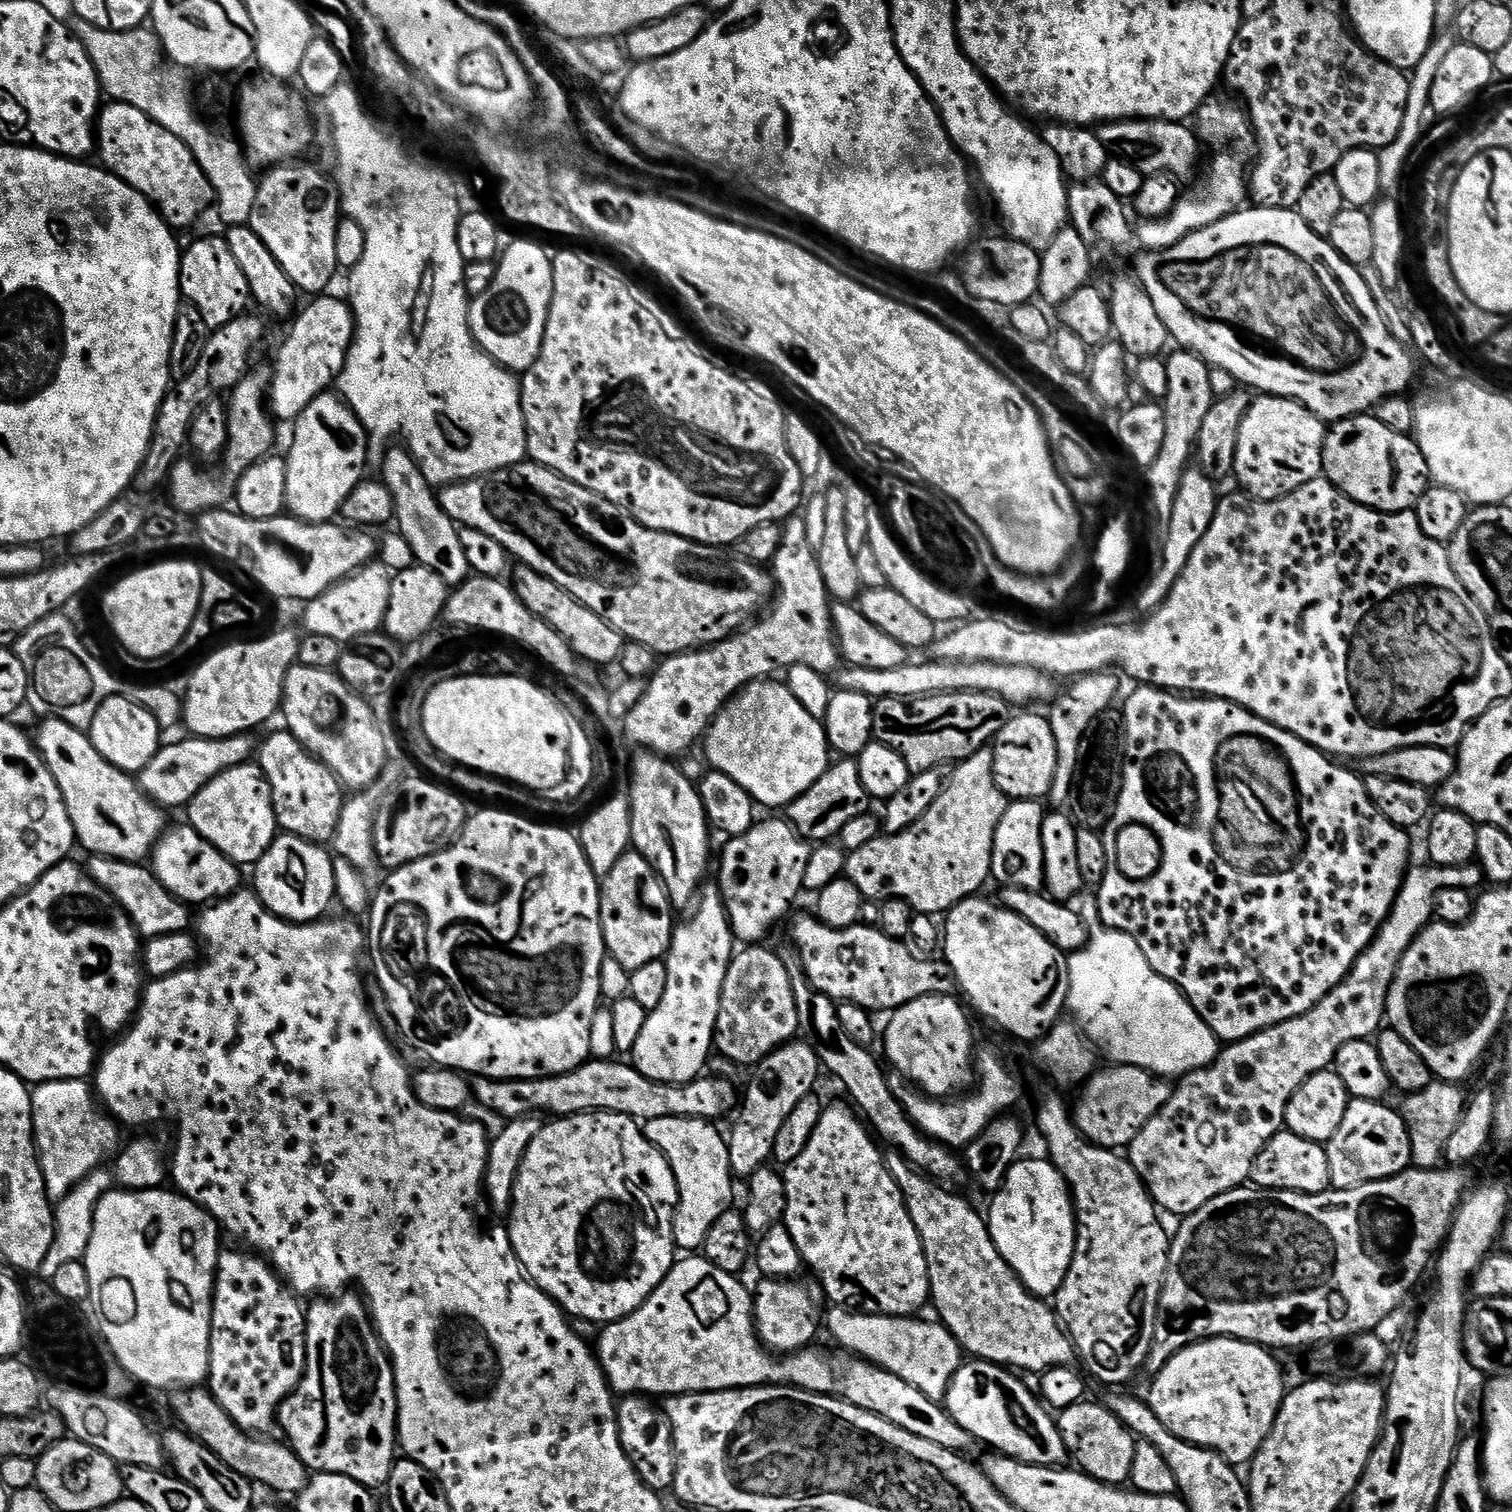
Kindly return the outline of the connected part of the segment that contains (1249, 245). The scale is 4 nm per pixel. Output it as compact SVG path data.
M1248 206L1238 212L1231 212L1226 218L1222 218L1218 222L1214 222L1214 226L1206 226L1202 230L1198 230L1194 234L1190 234L1186 238L1182 238L1182 242L1178 242L1174 246L1164 249L1162 252L1149 252L1147 250L1139 253L1141 256L1136 260L1136 269L1134 269L1134 275L1139 280L1141 286L1146 290L1146 294L1150 294L1150 302L1154 302L1154 310L1158 310L1158 318L1162 318L1162 322L1166 322L1166 330L1169 337L1173 341L1176 340L1181 349L1189 352L1196 353L1197 356L1208 363L1210 366L1215 366L1226 370L1226 374L1230 374L1235 378L1237 385L1243 386L1248 390L1255 390L1260 394L1267 394L1270 396L1285 396L1291 400L1296 400L1302 406L1306 406L1311 412L1316 415L1319 420L1325 422L1335 422L1337 420L1348 420L1351 416L1362 416L1371 413L1375 409L1376 405L1382 403L1384 400L1391 400L1393 396L1397 394L1407 393L1407 388L1412 384L1412 360L1414 356L1411 351L1401 341L1394 338L1394 334L1386 326L1386 322L1382 318L1382 314L1378 310L1378 306L1374 302L1374 294L1370 294L1370 286L1366 286L1366 282L1363 280L1363 274L1361 269L1355 264L1346 262L1346 258L1342 258L1342 254L1338 254L1338 250L1334 250L1334 246L1328 243L1327 239L1318 234L1314 234L1314 230L1310 230L1310 226L1306 226L1306 222L1302 222L1300 213L1291 208L1261 208L1259 206Z

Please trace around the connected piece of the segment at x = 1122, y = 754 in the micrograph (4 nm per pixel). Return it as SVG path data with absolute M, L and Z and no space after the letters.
M1120 710L1103 712L1086 730L1082 738L1082 750L1078 750L1076 783L1066 808L1073 821L1081 828L1095 832L1107 829L1118 806L1118 798L1124 781L1126 759L1126 737L1124 734L1124 713Z

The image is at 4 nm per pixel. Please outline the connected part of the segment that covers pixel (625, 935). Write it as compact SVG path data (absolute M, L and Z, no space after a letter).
M628 850L601 879L600 925L605 949L632 973L646 963L661 959L672 944L674 909L659 876L639 852Z

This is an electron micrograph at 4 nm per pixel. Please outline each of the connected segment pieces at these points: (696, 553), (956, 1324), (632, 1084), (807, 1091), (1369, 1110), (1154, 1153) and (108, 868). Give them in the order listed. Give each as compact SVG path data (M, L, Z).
M535 462L515 464L497 472L491 472L489 476L466 480L462 484L445 484L439 489L438 495L442 510L446 510L448 517L458 526L463 525L466 528L482 530L482 534L490 534L490 538L494 538L494 542L498 542L507 550L509 557L516 559L517 556L520 559L517 561L521 565L533 568L541 576L550 578L558 586L565 588L574 599L585 604L590 610L594 610L594 614L598 614L598 618L606 618L606 622L610 622L610 626L614 626L614 630L618 630L624 636L625 641L642 642L642 646L650 646L650 650L654 650L664 658L676 656L680 652L690 652L697 648L707 648L718 643L719 640L725 640L726 637L740 631L749 622L755 621L774 600L774 581L761 565L751 564L749 560L739 558L727 560L724 556L716 556L717 549L711 544L699 544L681 536L650 530L639 524L634 517L627 515L624 509L619 508L614 502L570 482L554 470L543 468L541 464Z
M899 1152L887 1153L888 1173L904 1195L904 1205L918 1230L922 1250L926 1254L926 1270L930 1278L930 1304L936 1307L939 1323L954 1334L961 1349L969 1357L1001 1365L1009 1370L1043 1374L1052 1368L1066 1368L1077 1363L1076 1347L1068 1335L1053 1305L1047 1299L1036 1296L1014 1274L1014 1270L998 1254L987 1219L968 1200L956 1192L947 1192L947 1187L919 1173Z
M589 1058L582 1066L561 1076L547 1076L533 1080L491 1080L485 1076L471 1081L471 1095L482 1106L504 1116L507 1121L523 1116L549 1112L549 1117L577 1116L583 1112L617 1112L637 1122L654 1118L698 1118L719 1121L723 1112L737 1107L738 1088L728 1080L697 1078L688 1084L663 1084L646 1078L631 1063L619 1064L619 1059Z
M797 1038L790 1044L776 1048L762 1062L751 1069L752 1081L748 1089L743 1089L738 1104L740 1117L727 1133L728 1153L732 1175L736 1178L753 1176L760 1168L772 1160L774 1138L778 1138L778 1129L786 1123L786 1118L794 1111L794 1106L802 1098L813 1095L816 1079L822 1076L822 1065L816 1056L816 1050L803 1039Z
M1349 1099L1346 1118L1342 1118L1342 1126L1338 1126L1338 1134L1334 1134L1334 1138L1326 1145L1333 1189L1356 1188L1359 1184L1388 1180L1412 1164L1412 1138L1408 1123L1397 1109L1395 1112L1386 1105L1387 1103L1378 1100Z
M1476 862L1462 866L1423 863L1417 868L1416 865L1409 867L1404 873L1404 881L1386 922L1376 931L1376 937L1366 951L1356 959L1343 984L1330 990L1330 994L1326 994L1326 998L1322 998L1314 1010L1306 1010L1306 1014L1298 1014L1298 1018L1275 1024L1245 1040L1229 1043L1213 1064L1179 1077L1172 1089L1170 1102L1166 1102L1166 1106L1162 1106L1162 1110L1154 1114L1154 1118L1150 1118L1142 1130L1138 1130L1126 1149L1126 1155L1148 1187L1157 1209L1165 1213L1168 1211L1175 1218L1183 1218L1202 1210L1202 1206L1218 1198L1218 1194L1245 1187L1252 1179L1252 1167L1258 1154L1262 1154L1266 1142L1270 1142L1270 1138L1274 1138L1285 1127L1286 1106L1290 1098L1294 1098L1297 1090L1314 1074L1329 1071L1336 1063L1338 1050L1342 1050L1346 1042L1372 1040L1381 1031L1386 1020L1390 986L1398 966L1417 936L1433 923L1436 896L1447 888L1476 890L1485 883L1484 871Z
M93 855L89 860L92 861L86 864L88 875L112 895L112 899L131 918L132 925L141 937L151 938L189 931L189 905L183 904L178 898L174 898L174 894L167 892L162 882L158 882L151 867L131 860L115 860L109 856Z

